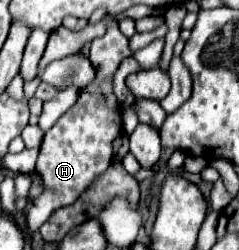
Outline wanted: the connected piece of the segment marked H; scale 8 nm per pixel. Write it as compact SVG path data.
M116 20L108 22L106 36L92 40L90 44L90 62L96 68L96 80L80 90L78 102L64 114L60 120L44 134L40 156L36 162L36 172L44 178L46 192L42 192L28 208L26 224L36 234L38 228L48 220L48 216L80 198L80 194L90 188L100 174L104 174L112 160L112 140L122 130L120 104L112 92L112 74L118 64L130 56L128 38L120 32Z

